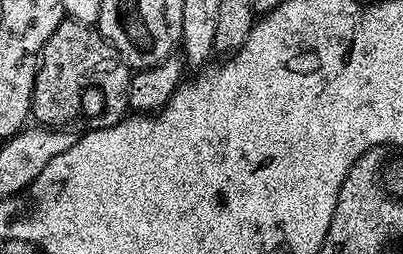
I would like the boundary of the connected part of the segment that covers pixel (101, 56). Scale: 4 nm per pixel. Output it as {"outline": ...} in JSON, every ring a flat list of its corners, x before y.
{"outline":[[63,20,41,48,37,63,37,78,33,88,31,117,38,126,65,127,68,121,79,117,81,100,87,88,98,88,103,93,105,110,99,118,102,126,118,125,129,109,129,78,131,70,118,57,112,45,96,28]]}

